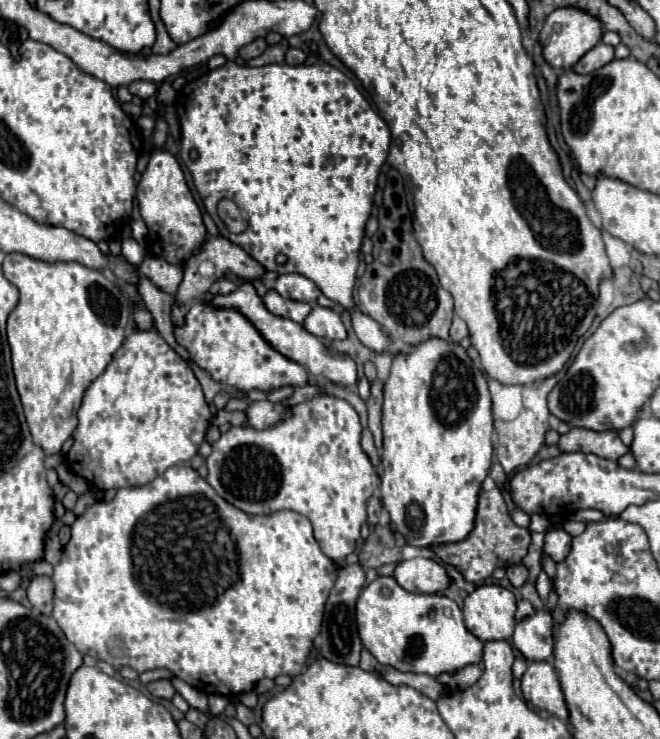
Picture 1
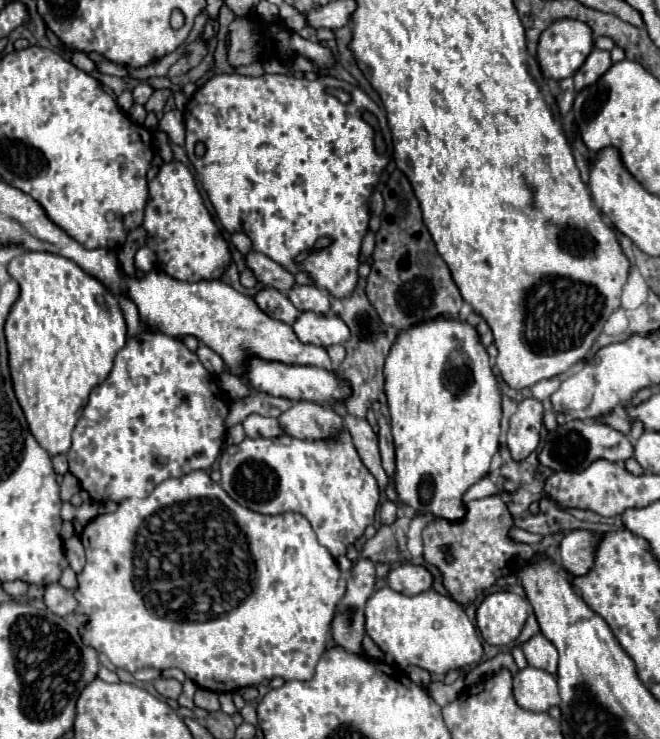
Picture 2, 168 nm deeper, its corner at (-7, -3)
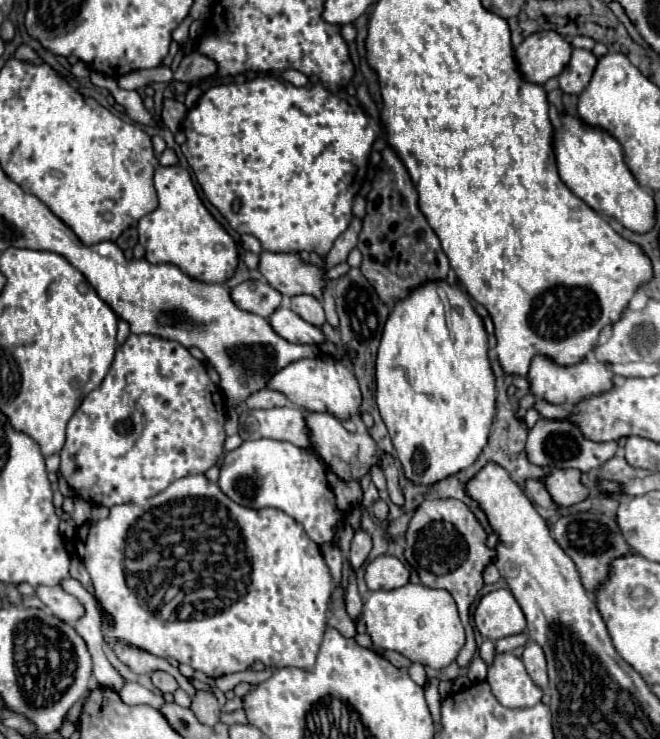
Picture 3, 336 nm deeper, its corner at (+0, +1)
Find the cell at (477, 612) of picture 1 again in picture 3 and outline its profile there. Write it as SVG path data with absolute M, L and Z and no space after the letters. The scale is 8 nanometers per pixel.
M495 590L481 598L475 610L475 626L483 638L499 640L525 632L525 616L509 590Z

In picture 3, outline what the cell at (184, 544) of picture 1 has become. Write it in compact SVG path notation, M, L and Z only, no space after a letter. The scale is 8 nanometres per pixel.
M203 474L197 476L185 476L173 484L169 484L163 492L157 496L149 498L145 506L135 506L135 504L123 504L123 506L113 506L111 514L105 520L99 522L89 522L83 524L77 530L77 554L81 562L85 564L87 572L91 574L95 594L107 614L113 616L113 622L103 622L103 632L105 640L113 642L119 640L123 644L131 644L137 648L143 648L155 656L161 658L175 658L177 662L189 664L195 670L201 670L213 678L231 674L231 672L243 672L251 668L257 660L263 662L265 666L275 666L275 668L285 668L285 666L297 666L311 670L315 656L319 652L323 632L327 628L327 608L329 608L329 594L331 594L331 576L329 568L325 566L325 560L321 558L319 546L305 534L303 526L287 516L281 510L275 508L263 508L263 510L253 510L245 508L241 504L235 504L231 498L227 498L221 488L207 480Z

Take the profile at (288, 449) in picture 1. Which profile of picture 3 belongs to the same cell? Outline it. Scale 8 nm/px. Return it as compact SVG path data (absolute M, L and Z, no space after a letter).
M251 440L237 450L227 452L221 464L219 488L237 504L247 508L277 508L305 526L307 536L315 542L331 542L337 522L345 512L361 502L359 482L339 480L311 450L301 450L291 442Z

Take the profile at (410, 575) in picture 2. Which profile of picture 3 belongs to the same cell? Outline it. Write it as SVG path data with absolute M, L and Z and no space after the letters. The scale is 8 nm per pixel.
M383 554L383 556L377 556L375 560L367 562L365 582L371 592L393 590L393 588L405 586L409 582L409 572L395 556Z

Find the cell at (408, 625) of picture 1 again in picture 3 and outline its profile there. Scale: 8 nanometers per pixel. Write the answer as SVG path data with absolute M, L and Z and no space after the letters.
M405 584L395 590L371 592L363 602L363 620L375 646L395 650L411 662L419 662L435 670L449 666L465 644L465 630L461 626L455 600L447 590Z

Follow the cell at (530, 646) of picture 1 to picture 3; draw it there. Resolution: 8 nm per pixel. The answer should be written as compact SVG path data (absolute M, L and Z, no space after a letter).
M529 642L523 652L523 664L525 664L531 680L541 690L545 690L547 688L547 666L545 666L545 656L543 656L541 646L537 646L535 642Z

